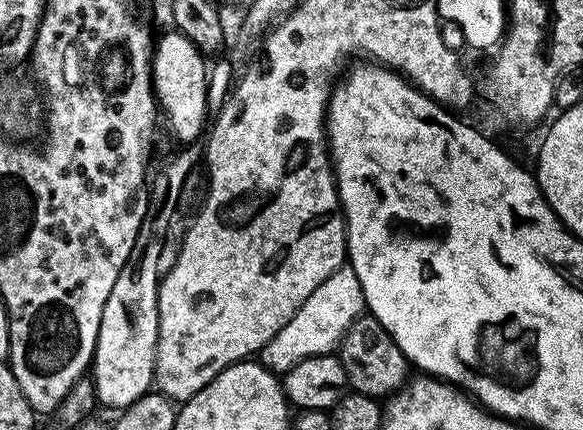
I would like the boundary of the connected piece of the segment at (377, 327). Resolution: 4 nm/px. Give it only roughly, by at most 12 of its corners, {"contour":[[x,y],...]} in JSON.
{"contour":[[351,323],[339,356],[349,389],[388,398],[411,373],[387,327]]}

